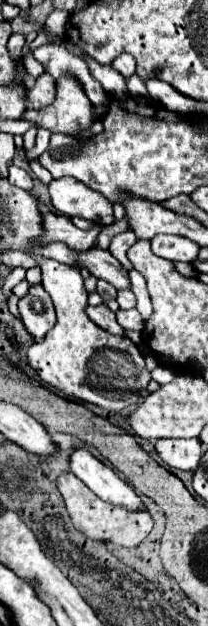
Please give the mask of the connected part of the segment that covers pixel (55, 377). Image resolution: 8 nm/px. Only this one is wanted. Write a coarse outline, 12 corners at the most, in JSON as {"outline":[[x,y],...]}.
{"outline":[[35,253],[55,327],[29,367],[65,399],[139,405],[139,349],[85,315],[77,267]]}

